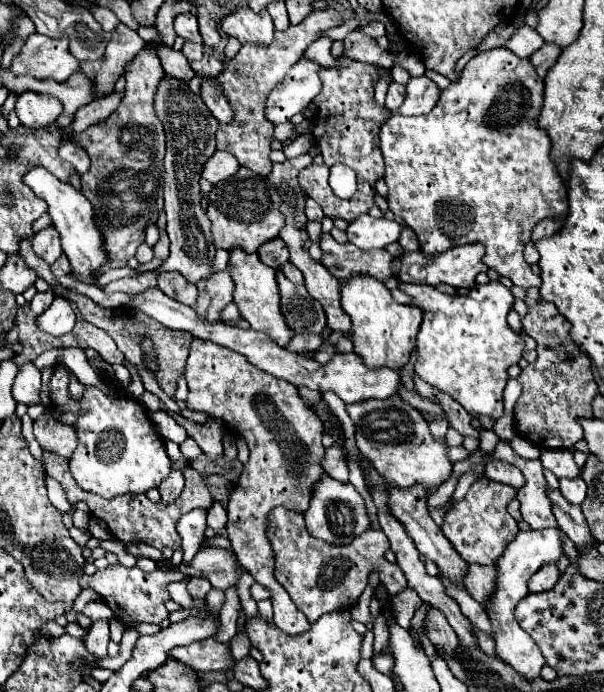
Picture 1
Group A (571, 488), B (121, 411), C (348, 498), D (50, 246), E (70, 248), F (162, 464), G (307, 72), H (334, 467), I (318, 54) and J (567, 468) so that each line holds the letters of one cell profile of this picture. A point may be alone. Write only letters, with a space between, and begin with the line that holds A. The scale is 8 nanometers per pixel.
A
B F
C
D
E
G
H
I
J

